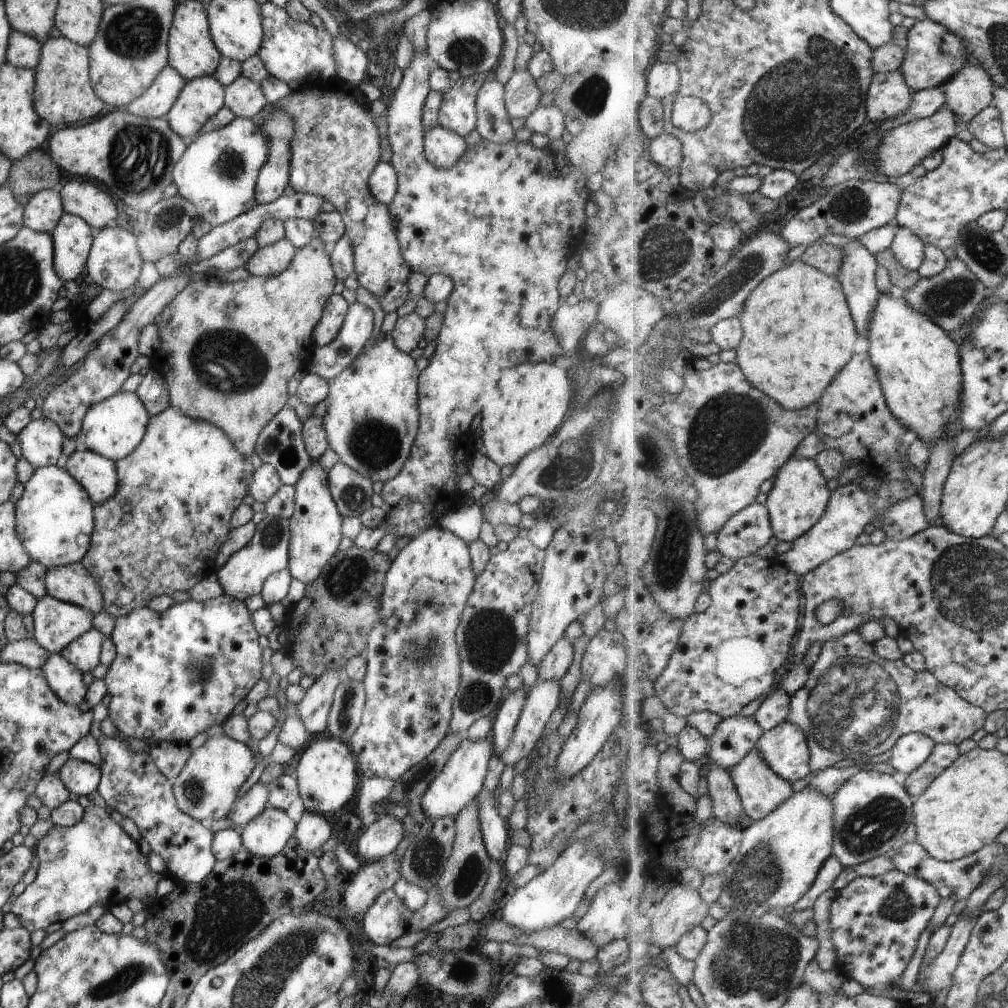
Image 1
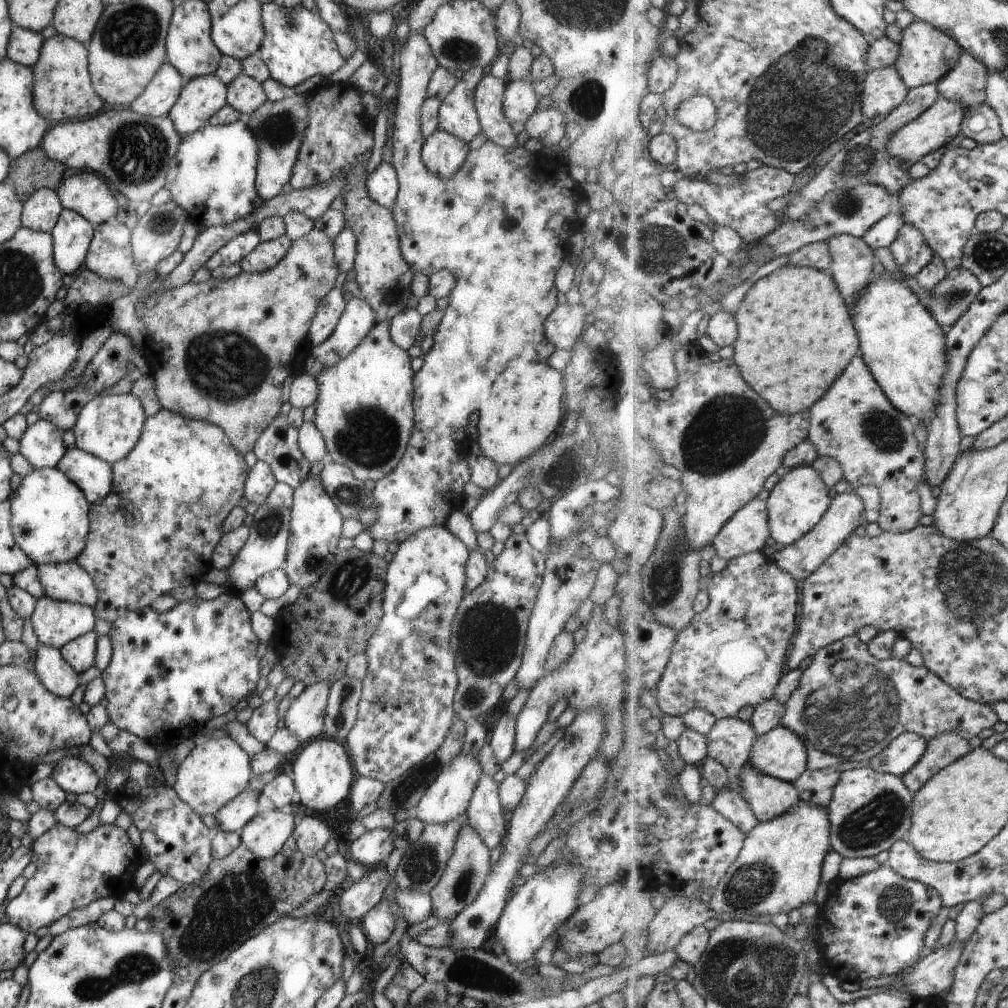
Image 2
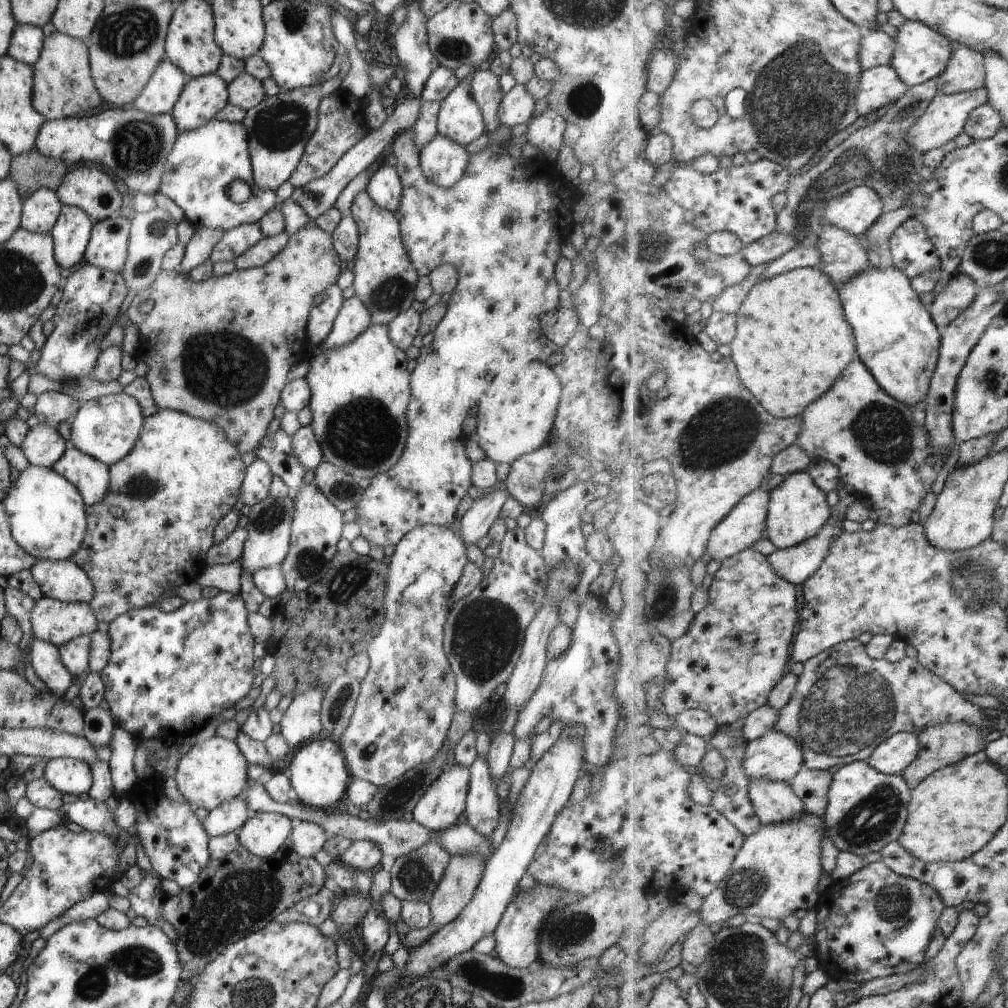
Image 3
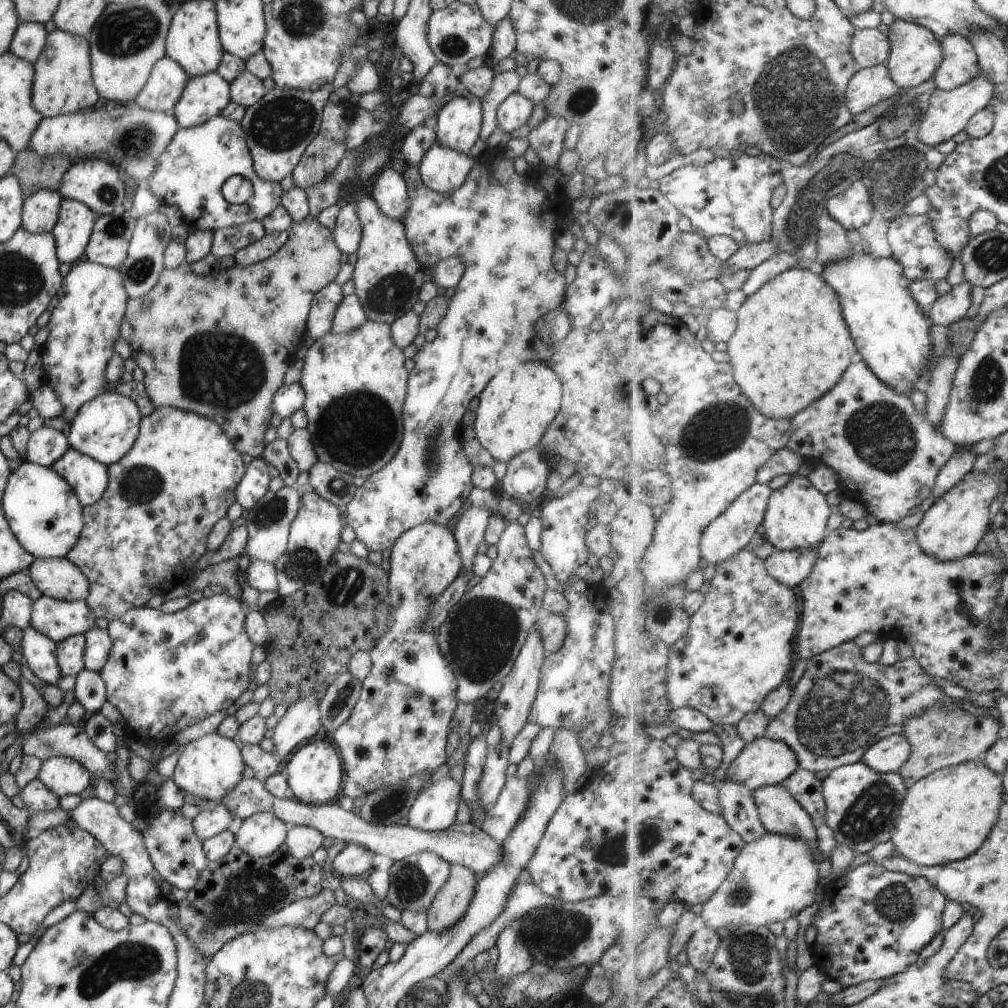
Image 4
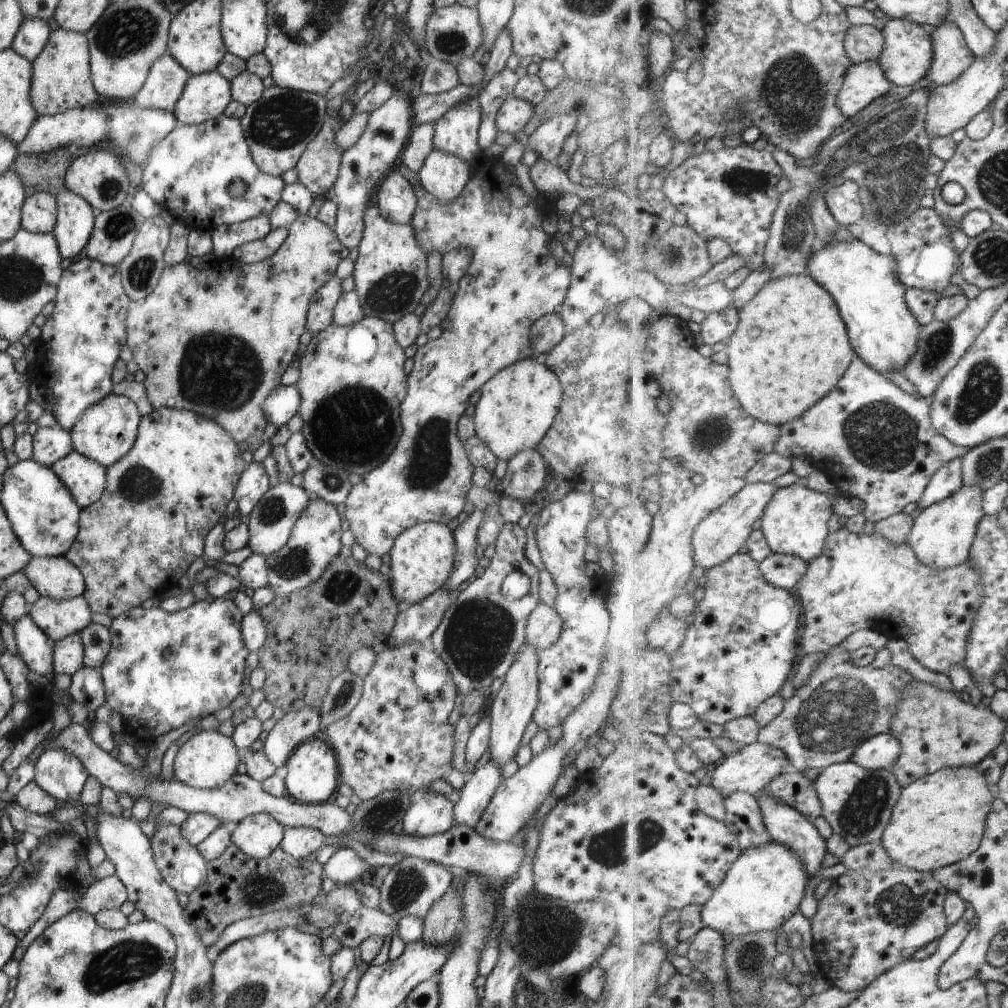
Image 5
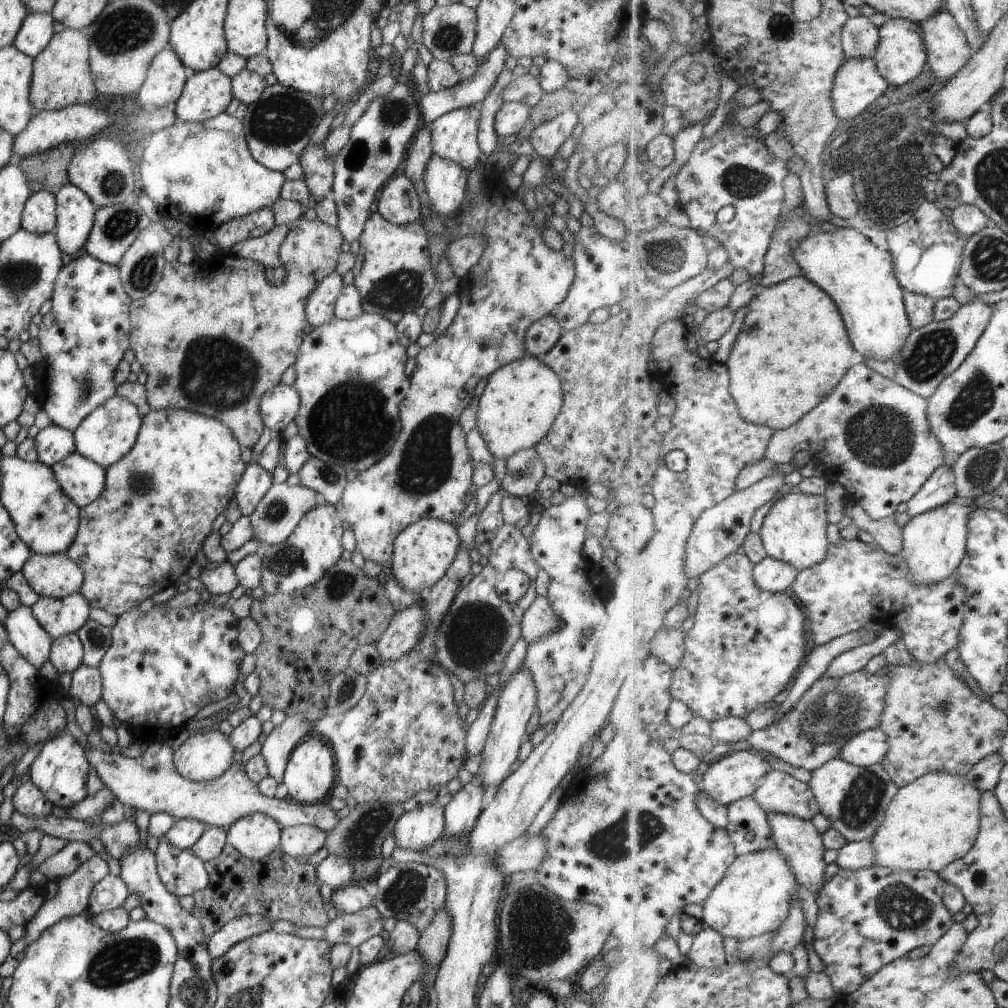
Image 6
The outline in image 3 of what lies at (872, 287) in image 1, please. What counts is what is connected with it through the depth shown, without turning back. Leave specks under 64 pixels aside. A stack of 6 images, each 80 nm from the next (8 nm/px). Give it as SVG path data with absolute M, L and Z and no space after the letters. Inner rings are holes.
M822 224L818 243L821 252L819 268L834 284L841 288L851 278L859 276L869 263L869 254L864 250L857 236L842 230L835 224Z

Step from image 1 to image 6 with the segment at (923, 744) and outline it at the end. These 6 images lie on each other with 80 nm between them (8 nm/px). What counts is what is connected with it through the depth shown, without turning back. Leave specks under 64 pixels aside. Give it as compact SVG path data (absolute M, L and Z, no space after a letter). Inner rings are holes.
M871 729L852 738L840 758L860 767L881 765L890 748L890 738L881 729Z

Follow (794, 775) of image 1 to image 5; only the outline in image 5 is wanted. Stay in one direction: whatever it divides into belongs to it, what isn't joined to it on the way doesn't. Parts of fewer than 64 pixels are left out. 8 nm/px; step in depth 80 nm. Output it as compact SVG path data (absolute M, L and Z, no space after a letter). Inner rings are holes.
M762 742L743 745L736 752L731 752L723 763L711 768L710 784L722 794L723 798L729 797L730 794L737 791L756 795L765 790L773 779L779 778L789 768L789 763L780 748L772 747Z

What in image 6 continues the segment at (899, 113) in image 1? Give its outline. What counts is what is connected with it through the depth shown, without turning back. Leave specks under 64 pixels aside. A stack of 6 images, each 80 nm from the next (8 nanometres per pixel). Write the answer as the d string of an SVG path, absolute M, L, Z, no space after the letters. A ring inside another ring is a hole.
M874 58L847 59L836 77L833 96L836 115L840 119L859 116L887 88L889 82L883 78Z

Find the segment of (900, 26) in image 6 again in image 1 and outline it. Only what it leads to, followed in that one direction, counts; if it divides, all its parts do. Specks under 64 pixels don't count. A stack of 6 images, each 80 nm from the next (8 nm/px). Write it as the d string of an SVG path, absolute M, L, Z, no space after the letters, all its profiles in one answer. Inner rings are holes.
M929 18L917 21L907 35L906 55L900 72L914 92L936 89L948 83L973 60L964 40L945 25Z

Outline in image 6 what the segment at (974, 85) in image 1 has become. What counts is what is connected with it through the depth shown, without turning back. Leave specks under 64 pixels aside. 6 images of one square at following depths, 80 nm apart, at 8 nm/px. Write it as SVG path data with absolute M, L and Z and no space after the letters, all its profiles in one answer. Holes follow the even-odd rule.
M945 11L922 25L933 76L951 80L974 57L976 50L966 40L954 14Z

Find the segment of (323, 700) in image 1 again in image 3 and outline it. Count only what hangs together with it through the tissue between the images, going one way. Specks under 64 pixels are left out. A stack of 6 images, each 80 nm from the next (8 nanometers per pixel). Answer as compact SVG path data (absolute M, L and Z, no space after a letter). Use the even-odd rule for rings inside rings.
M313 687L295 695L287 710L283 712L279 724L279 735L289 748L301 746L303 740L312 738L322 730L319 710L323 691Z

